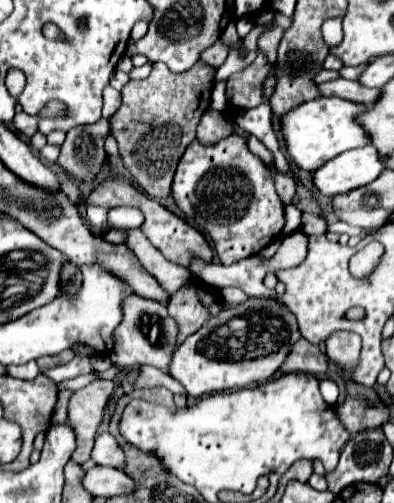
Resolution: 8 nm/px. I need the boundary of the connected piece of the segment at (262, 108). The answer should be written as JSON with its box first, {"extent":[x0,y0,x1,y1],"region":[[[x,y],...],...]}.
{"extent":[235,101,297,177],"region":[[[263,101],[259,107],[255,107],[255,109],[251,109],[251,111],[243,111],[243,113],[239,111],[237,117],[235,117],[235,125],[241,127],[243,131],[253,133],[253,135],[271,151],[273,161],[275,161],[275,167],[279,169],[279,173],[297,177],[295,171],[293,171],[291,165],[289,165],[287,155],[281,151],[281,143],[279,143],[277,131],[273,129],[271,109],[269,109],[269,103],[267,103],[267,101]]]}

